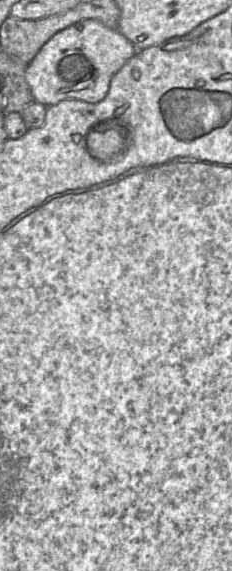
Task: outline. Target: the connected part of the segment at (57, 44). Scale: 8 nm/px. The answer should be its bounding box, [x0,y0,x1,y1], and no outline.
[26,19,136,107]

